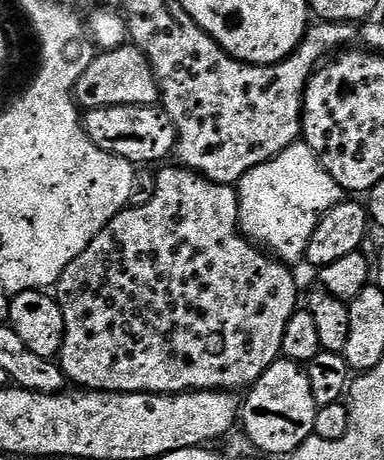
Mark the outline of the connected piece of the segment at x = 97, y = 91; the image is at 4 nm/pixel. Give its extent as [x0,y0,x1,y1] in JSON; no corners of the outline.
[75,45,158,111]

